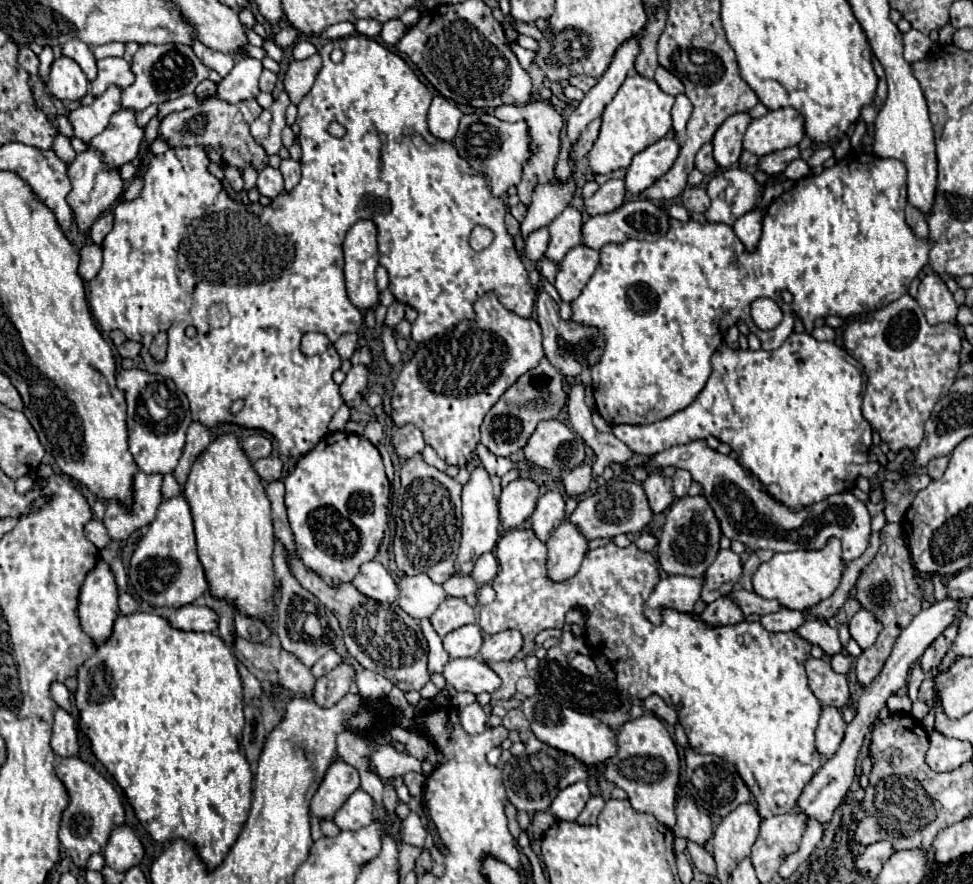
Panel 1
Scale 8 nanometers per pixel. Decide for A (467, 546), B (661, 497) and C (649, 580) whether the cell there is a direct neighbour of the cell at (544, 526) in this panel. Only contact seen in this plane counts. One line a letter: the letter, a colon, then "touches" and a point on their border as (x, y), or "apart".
A: apart
B: apart
C: touches (535, 534)

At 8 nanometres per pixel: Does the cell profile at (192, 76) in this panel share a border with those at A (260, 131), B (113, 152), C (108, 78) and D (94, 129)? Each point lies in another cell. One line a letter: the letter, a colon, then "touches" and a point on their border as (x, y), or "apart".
A: apart
B: touches (130, 110)
C: touches (133, 75)
D: touches (120, 99)

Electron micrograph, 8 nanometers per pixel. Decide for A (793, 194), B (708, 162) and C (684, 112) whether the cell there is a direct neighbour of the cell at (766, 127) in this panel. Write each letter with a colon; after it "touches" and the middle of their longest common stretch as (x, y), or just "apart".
A: apart
B: apart
C: apart

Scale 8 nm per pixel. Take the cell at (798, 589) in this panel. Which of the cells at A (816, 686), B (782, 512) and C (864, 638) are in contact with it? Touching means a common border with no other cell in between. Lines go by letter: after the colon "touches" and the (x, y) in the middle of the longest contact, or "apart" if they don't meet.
A: apart
B: touches (819, 549)
C: apart

